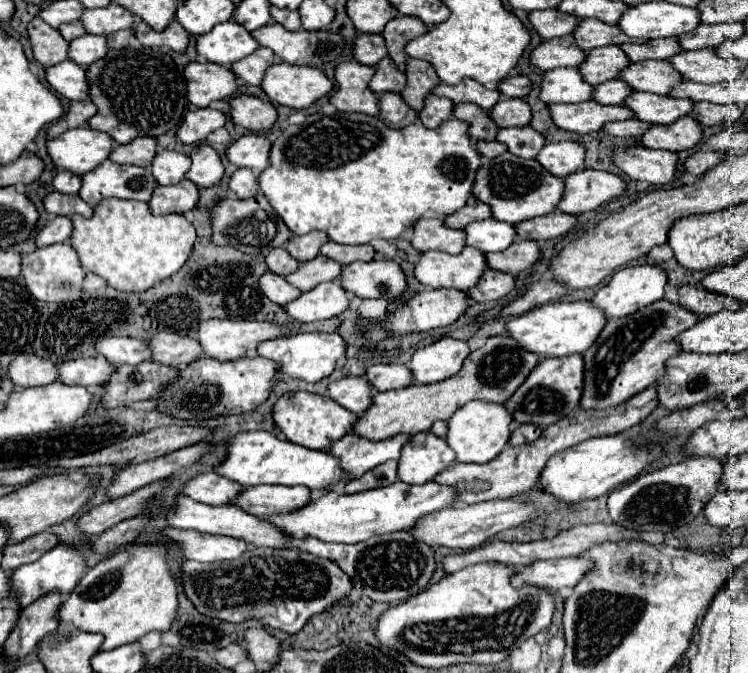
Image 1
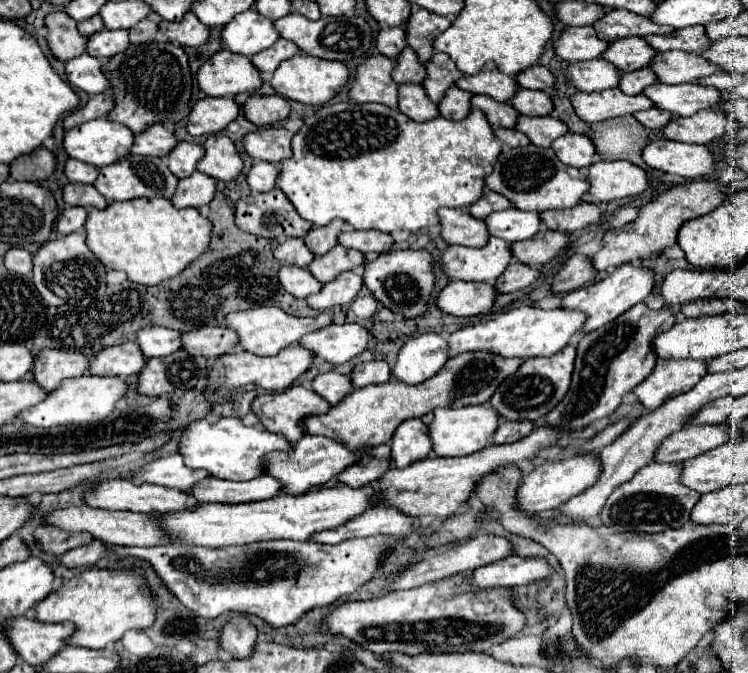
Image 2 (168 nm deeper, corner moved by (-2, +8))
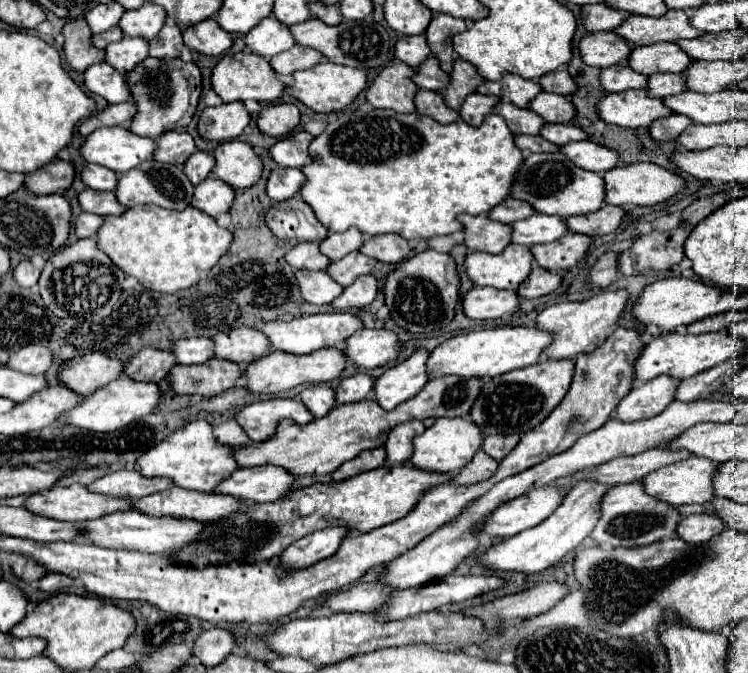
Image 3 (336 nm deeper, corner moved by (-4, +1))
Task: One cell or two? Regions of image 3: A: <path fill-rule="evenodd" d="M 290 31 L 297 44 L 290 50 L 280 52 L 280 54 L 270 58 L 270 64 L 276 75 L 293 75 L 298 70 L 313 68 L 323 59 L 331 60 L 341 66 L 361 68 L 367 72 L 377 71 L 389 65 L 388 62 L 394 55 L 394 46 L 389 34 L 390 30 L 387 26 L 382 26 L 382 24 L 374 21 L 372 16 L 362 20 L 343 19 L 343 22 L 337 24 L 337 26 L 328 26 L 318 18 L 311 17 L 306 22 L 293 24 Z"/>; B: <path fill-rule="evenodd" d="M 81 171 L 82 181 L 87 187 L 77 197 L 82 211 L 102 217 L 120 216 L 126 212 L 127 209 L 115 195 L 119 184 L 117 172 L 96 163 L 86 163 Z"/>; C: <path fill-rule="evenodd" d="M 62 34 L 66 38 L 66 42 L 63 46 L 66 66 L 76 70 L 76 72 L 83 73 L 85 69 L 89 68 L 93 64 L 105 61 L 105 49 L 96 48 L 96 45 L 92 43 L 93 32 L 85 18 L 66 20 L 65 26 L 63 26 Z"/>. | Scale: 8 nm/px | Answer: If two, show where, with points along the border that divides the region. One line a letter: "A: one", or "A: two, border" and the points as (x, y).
A: two, border (297, 44), (314, 47), (325, 58)
B: two, border (87, 188), (101, 190), (114, 191)
C: one

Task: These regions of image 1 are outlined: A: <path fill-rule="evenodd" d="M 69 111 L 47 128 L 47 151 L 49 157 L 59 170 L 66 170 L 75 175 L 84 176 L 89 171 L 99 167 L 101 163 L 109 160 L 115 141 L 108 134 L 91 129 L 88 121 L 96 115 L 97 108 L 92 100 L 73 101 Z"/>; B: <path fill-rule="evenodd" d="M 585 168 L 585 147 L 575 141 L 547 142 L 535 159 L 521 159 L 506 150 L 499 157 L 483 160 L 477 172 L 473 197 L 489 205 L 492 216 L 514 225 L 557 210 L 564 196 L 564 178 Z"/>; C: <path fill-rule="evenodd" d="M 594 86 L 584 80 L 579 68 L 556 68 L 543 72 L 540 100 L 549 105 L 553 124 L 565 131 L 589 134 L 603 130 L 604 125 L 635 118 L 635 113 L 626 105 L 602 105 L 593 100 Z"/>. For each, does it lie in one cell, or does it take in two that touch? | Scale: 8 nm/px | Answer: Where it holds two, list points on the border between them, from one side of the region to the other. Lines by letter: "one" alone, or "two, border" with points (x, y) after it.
A: two, border (87, 124), (65, 130), (58, 136), (48, 140)
B: two, border (534, 160), (538, 161), (549, 172), (563, 178)
C: two, border (592, 100), (553, 103), (549, 105)

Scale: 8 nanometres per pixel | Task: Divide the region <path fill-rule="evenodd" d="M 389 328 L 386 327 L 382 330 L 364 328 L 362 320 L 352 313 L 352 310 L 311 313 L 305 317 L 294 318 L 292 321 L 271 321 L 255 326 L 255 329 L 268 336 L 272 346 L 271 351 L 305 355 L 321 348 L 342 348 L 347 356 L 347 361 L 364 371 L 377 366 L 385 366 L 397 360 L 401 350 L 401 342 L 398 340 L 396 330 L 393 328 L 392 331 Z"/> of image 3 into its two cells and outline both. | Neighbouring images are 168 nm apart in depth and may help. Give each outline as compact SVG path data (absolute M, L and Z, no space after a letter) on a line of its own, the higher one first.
M338 311L331 313L311 313L305 317L294 318L292 321L271 321L261 323L255 326L255 329L260 330L268 336L271 342L271 351L288 352L292 354L305 355L310 354L321 348L339 348L348 341L348 337L359 332L364 328L362 320L349 311Z
M363 328L348 337L348 341L342 347L347 361L365 371L397 360L401 342L398 340L396 330L393 328L392 331L389 328L382 330Z

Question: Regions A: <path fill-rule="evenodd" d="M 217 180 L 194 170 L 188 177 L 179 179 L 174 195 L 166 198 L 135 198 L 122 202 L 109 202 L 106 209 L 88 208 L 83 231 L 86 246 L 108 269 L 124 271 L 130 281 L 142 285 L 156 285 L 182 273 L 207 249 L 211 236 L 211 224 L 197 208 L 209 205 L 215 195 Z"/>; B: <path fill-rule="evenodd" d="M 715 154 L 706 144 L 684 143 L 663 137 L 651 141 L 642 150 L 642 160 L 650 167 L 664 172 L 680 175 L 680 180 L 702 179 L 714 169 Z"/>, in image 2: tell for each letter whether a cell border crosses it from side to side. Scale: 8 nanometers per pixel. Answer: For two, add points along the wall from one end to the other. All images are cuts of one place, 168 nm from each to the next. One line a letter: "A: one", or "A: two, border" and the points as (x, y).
A: two, border (170, 200), (178, 208), (186, 206), (196, 208)
B: one

